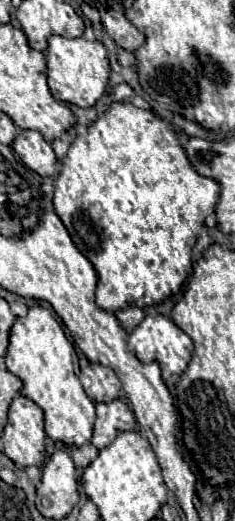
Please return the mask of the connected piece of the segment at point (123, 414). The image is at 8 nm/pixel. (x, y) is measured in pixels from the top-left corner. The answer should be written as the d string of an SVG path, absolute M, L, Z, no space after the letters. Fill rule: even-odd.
M117 398L111 402L99 402L91 442L101 450L115 440L117 432L133 430L135 426L137 426L137 420L133 416L133 410L123 400Z

